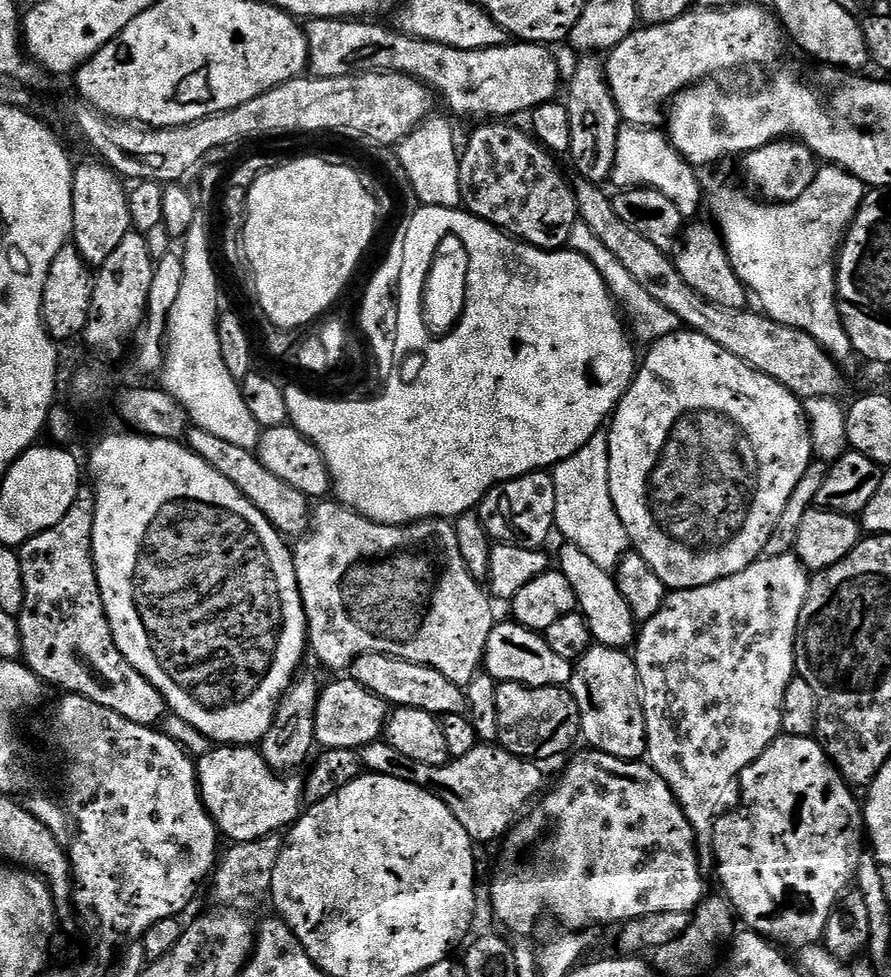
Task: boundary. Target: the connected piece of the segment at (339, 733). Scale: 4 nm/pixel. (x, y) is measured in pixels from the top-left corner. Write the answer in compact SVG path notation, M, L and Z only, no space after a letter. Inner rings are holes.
M351 678L336 680L329 688L325 687L318 698L316 717L314 718L314 730L316 731L316 743L321 749L325 748L350 748L359 750L367 744L377 743L383 737L384 723L388 720L390 705L382 698L378 698L373 692L367 692L361 684Z

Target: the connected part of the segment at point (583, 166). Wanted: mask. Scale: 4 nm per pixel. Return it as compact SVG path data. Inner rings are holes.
M584 54L579 57L576 69L572 72L572 81L567 81L568 113L570 114L570 150L567 155L576 167L576 176L603 185L611 177L615 166L615 151L618 148L619 130L622 127L620 111L612 97L608 85L605 65L596 54Z

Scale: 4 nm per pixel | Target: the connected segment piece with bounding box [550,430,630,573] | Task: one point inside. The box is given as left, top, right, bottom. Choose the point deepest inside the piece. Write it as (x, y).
(585, 515)

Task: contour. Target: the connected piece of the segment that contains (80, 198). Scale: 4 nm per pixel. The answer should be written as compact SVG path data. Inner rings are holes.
M92 158L89 164L75 165L72 174L74 222L71 243L87 265L99 266L106 262L111 252L122 243L122 238L126 238L126 234L133 231L128 193L125 181L99 159Z

